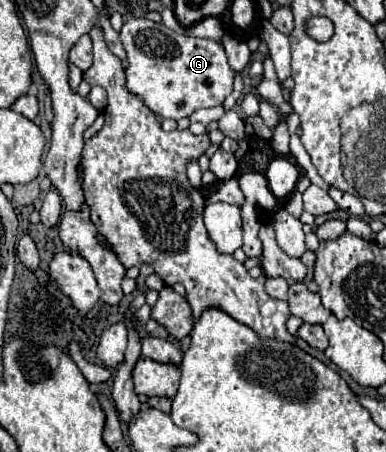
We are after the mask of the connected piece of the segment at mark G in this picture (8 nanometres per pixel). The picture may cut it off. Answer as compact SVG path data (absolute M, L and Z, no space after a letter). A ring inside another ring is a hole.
M144 16L128 18L120 30L120 40L126 50L126 88L128 92L142 98L142 102L158 116L162 118L174 118L180 120L184 116L190 116L198 108L212 108L222 106L224 98L232 92L234 84L234 70L228 66L226 54L222 44L206 38L194 38L178 34L164 24L152 22Z

